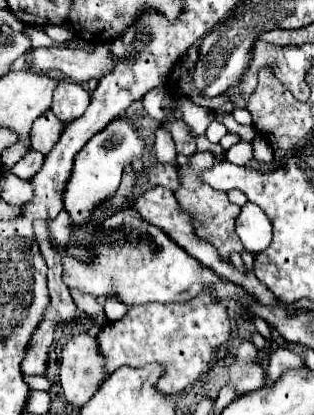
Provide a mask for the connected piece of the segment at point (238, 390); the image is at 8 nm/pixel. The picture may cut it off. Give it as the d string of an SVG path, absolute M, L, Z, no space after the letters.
M243 341L235 351L233 363L229 365L229 385L235 389L235 395L241 397L261 389L263 383L265 373L259 351L251 341Z

